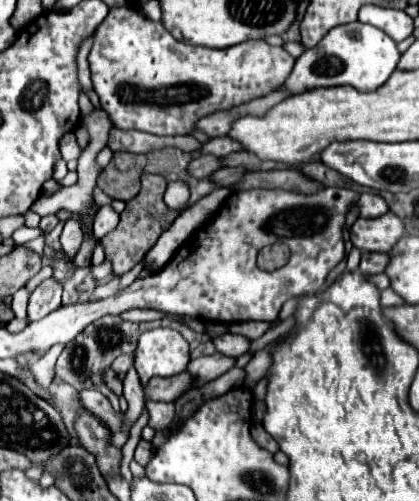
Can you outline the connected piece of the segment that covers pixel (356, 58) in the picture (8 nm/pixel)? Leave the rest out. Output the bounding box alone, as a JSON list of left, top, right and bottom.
[281,22,401,94]

